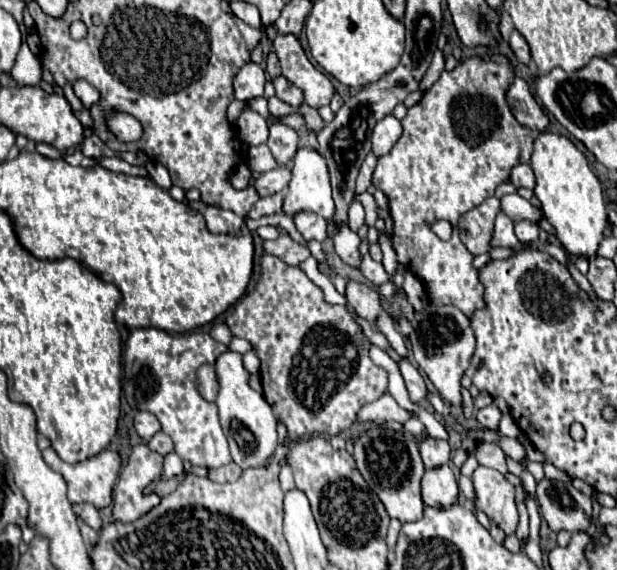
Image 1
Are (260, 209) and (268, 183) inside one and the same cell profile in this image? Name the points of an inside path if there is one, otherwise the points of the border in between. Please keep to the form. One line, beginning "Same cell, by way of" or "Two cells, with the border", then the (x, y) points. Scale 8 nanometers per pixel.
Two cells, with the border (261, 198), (267, 197), (268, 195), (273, 195), (274, 193), (284, 193)

